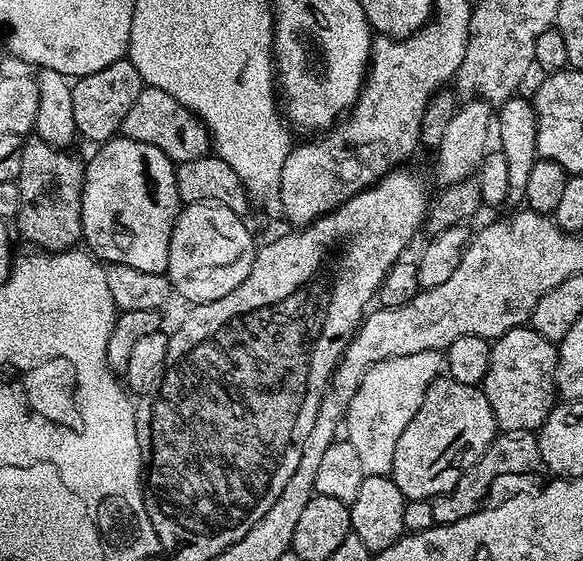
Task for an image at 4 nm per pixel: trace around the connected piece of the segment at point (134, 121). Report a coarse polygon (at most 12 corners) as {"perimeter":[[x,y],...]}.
{"perimeter":[[143,86],[121,134],[175,164],[211,154],[202,120]]}

